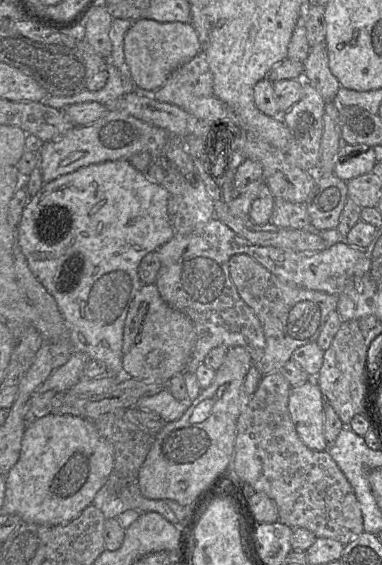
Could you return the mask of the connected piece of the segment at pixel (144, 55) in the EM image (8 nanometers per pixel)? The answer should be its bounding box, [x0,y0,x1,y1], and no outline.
[124,18,201,93]

